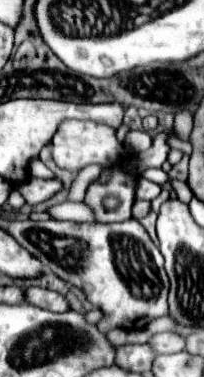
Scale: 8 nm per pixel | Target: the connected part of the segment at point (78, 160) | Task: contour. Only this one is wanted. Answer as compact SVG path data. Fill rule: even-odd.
M65 121L51 141L51 153L53 153L53 161L57 163L57 167L67 169L67 171L79 171L91 163L101 165L103 171L113 171L113 177L109 177L107 183L101 183L97 179L89 185L83 203L87 203L91 207L95 221L99 221L99 223L113 223L113 221L131 219L131 207L135 201L135 187L133 185L137 181L131 179L131 173L125 167L125 165L129 165L131 151L117 139L113 127L103 125L103 123L95 123L95 121ZM107 195L117 195L121 199L121 207L117 211L107 211L103 207L103 197L107 197Z

